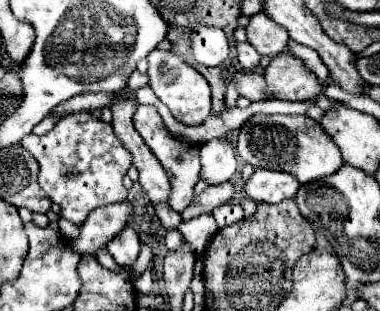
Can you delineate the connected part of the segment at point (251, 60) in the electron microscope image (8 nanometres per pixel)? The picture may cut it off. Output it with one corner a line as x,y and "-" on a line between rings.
237,43
237,51
239,51
239,65
243,69
255,69
255,67
259,67
261,55
249,43

